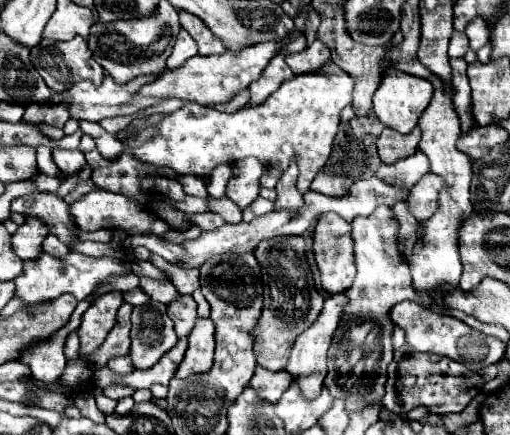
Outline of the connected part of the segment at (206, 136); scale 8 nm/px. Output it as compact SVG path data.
M329 63L317 73L287 79L263 105L239 109L237 113L221 113L213 107L185 103L157 123L157 139L149 139L145 147L137 147L133 157L153 167L171 167L179 175L193 173L201 177L207 177L217 165L233 165L237 159L249 155L279 171L285 171L291 159L297 159L297 189L305 193L317 171L329 161L339 115L351 103L351 93L353 79Z

